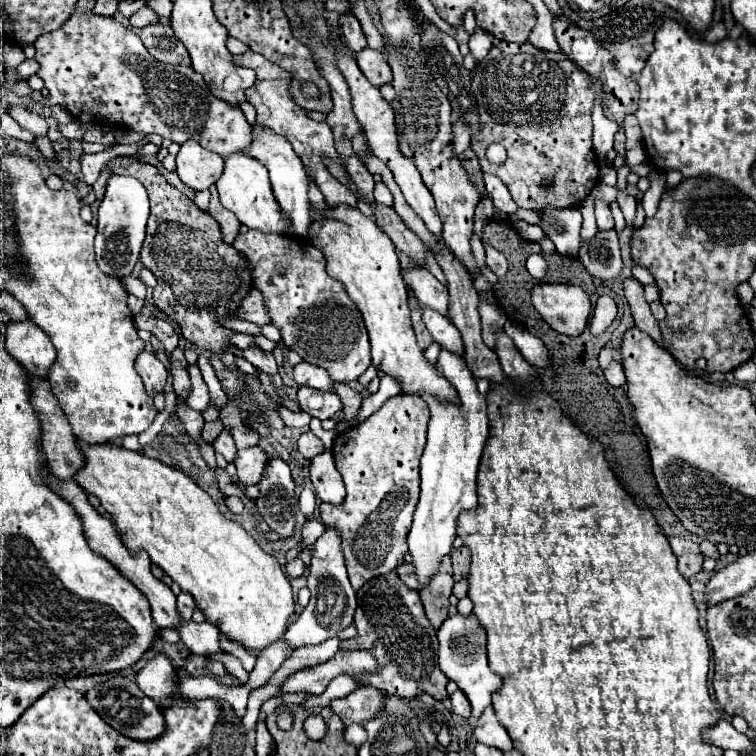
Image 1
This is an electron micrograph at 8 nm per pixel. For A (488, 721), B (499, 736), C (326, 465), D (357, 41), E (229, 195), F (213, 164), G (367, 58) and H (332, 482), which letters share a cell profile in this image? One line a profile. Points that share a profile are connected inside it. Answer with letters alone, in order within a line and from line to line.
A B
C H
D
E
F
G

